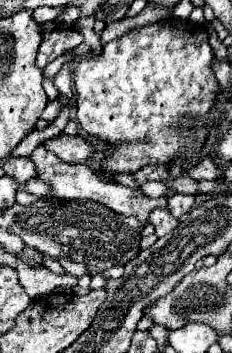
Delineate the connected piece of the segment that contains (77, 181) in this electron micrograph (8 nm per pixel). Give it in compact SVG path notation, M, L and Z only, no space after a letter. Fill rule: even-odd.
M39 146L37 150L33 150L31 160L35 162L37 180L49 184L49 196L59 198L59 200L81 200L81 198L95 200L95 202L111 208L111 210L117 212L117 214L139 218L142 224L140 232L143 230L147 218L149 218L149 212L155 210L155 208L163 208L163 206L167 204L167 198L165 198L165 196L163 196L163 198L157 198L157 200L147 198L139 188L127 188L127 186L117 184L117 182L113 182L113 180L105 180L105 178L97 176L95 170L91 170L91 168L85 166L85 164L65 164L65 162L61 162L55 154L47 152L43 146ZM53 184L63 184L63 186L53 186Z

